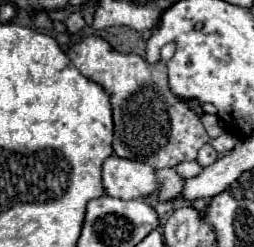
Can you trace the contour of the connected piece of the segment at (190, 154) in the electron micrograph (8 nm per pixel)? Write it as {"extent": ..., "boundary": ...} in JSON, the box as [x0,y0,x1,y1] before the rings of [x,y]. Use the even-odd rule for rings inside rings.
{"extent":[68,36,214,168],"boundary":[[[84,36],[80,42],[70,44],[68,48],[68,58],[72,64],[90,80],[98,82],[104,86],[104,90],[110,96],[112,102],[112,112],[114,112],[114,154],[120,158],[130,158],[138,162],[148,162],[154,168],[172,168],[184,160],[196,160],[198,150],[214,139],[208,138],[200,116],[178,96],[172,94],[168,86],[168,72],[162,62],[150,64],[138,54],[122,54],[114,50],[104,38],[100,36]]]}

